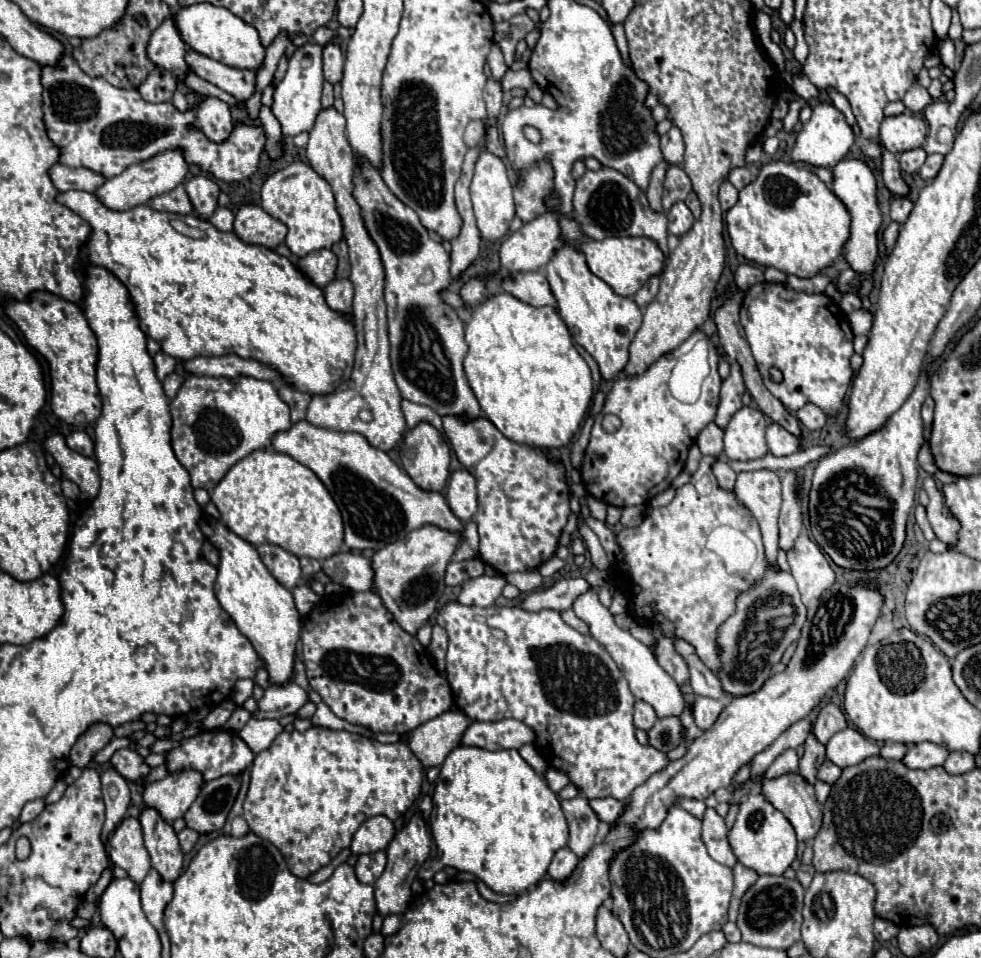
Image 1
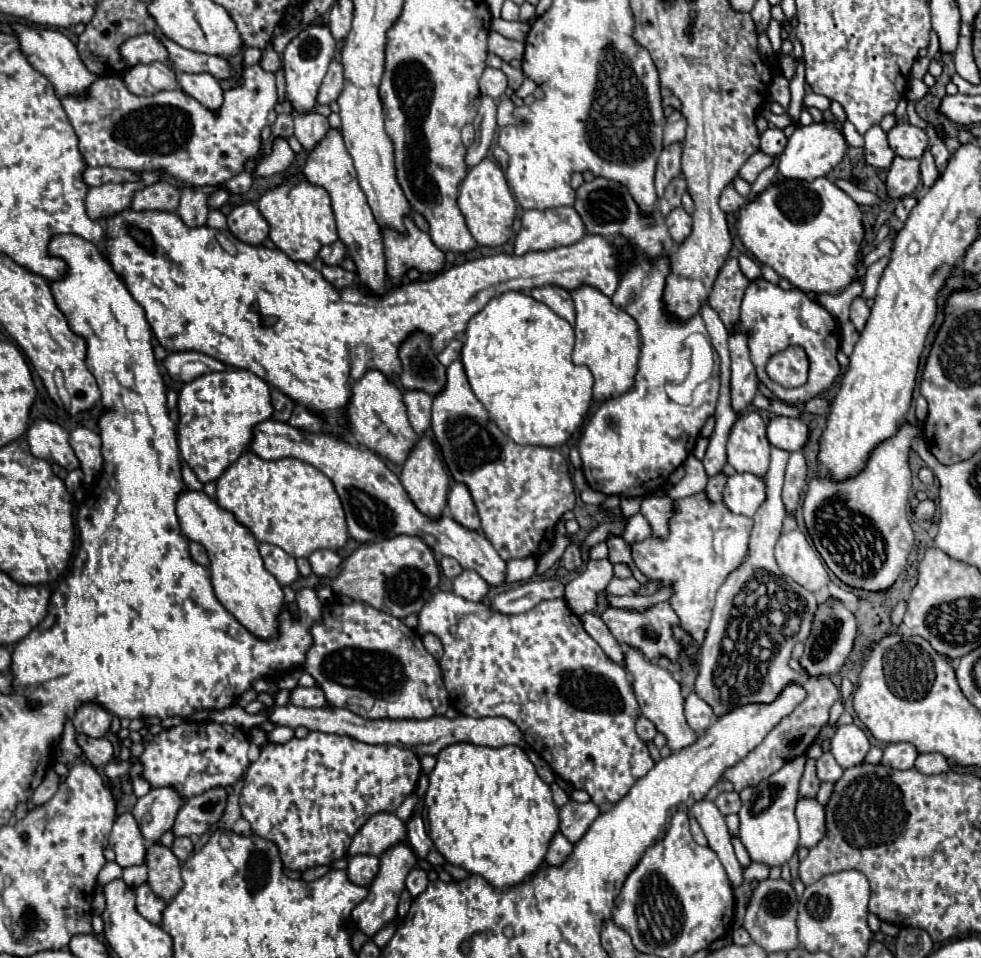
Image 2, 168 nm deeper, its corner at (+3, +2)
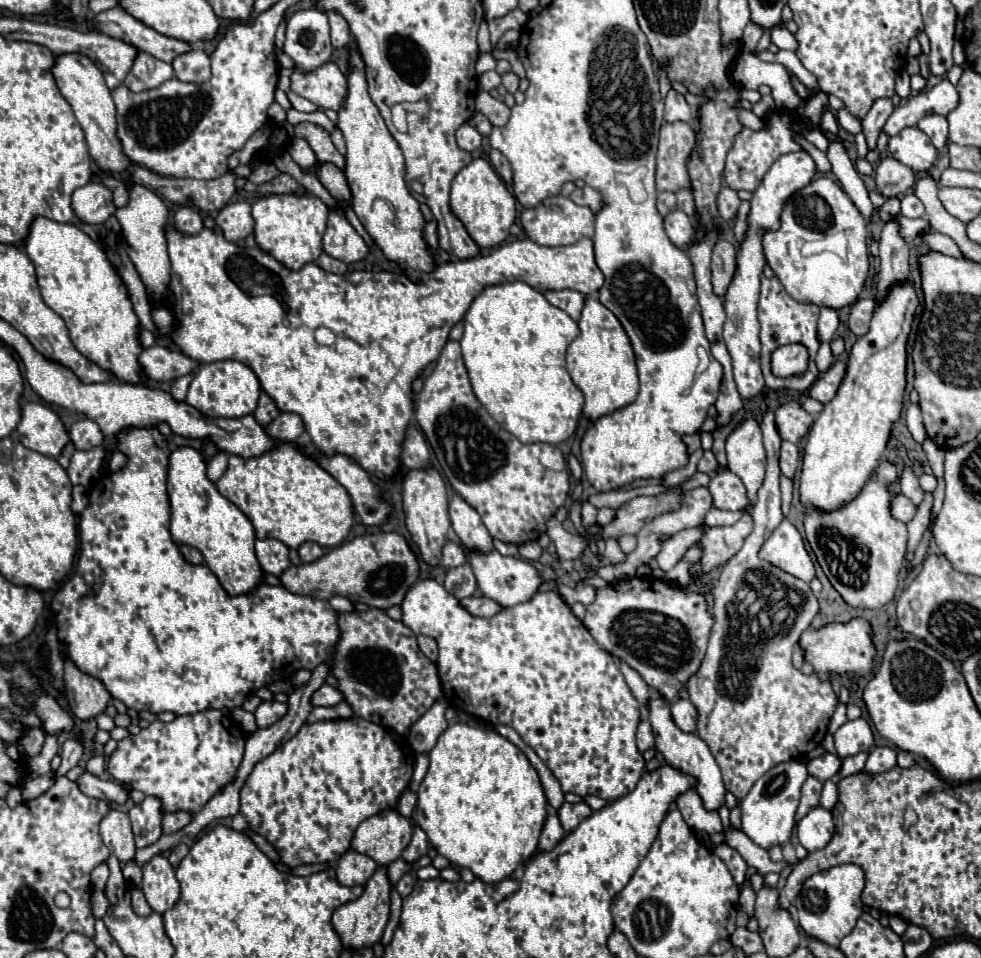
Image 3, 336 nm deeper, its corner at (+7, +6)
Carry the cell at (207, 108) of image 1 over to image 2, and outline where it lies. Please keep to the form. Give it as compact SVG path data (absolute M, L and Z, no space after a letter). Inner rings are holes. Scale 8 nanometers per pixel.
M177 73L177 81L183 87L183 91L197 99L205 109L213 111L215 115L219 113L223 103L223 91L215 77L211 77L209 73Z

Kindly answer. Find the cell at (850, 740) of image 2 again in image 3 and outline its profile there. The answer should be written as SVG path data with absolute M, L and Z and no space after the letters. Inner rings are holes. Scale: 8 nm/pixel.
M865 719L847 721L835 733L835 749L841 759L869 751L873 745L873 731Z

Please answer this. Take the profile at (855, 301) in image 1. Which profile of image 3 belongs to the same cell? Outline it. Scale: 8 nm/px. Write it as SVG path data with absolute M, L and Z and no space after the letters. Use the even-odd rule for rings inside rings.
M859 299L857 303L851 305L851 313L849 313L849 329L853 335L863 337L869 331L869 323L875 311L875 301L873 299Z

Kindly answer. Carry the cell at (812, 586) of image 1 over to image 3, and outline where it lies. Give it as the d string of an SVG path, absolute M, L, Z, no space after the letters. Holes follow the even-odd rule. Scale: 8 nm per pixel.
M787 519L781 521L781 525L761 545L759 555L761 555L761 559L773 563L775 567L779 567L807 583L815 577L815 567L813 567L809 553L805 551L803 539L801 539L799 531Z

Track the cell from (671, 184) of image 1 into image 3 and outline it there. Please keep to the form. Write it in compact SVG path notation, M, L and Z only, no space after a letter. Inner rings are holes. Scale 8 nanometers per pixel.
M665 191L665 193L659 193L659 197L657 197L657 209L659 209L659 213L665 217L669 211L673 211L675 209L675 193L669 193L669 191Z

